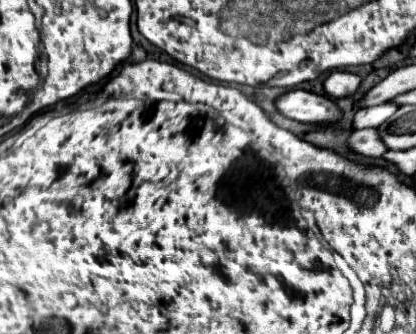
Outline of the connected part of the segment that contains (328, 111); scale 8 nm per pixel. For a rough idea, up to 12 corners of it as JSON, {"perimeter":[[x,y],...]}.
{"perimeter":[[289,90],[275,108],[297,122],[333,122],[339,108],[307,90]]}

